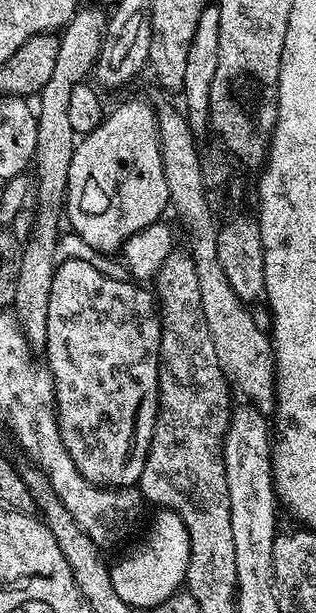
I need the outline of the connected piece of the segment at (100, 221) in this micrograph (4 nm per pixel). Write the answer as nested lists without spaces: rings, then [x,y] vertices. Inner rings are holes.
[[[137,99],[121,103],[74,146],[64,214],[91,250],[117,253],[133,234],[158,222],[169,206],[157,111]]]

